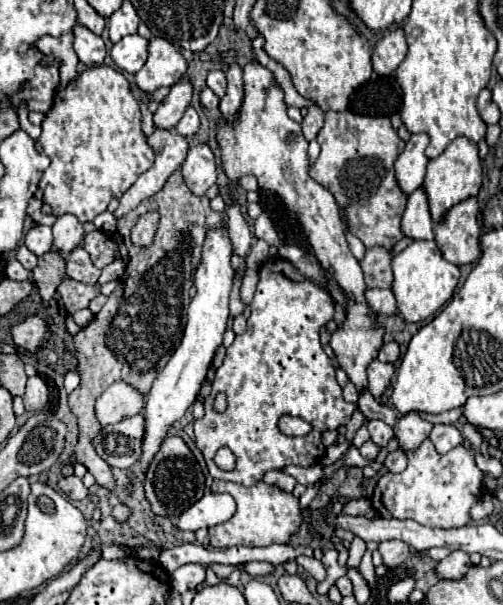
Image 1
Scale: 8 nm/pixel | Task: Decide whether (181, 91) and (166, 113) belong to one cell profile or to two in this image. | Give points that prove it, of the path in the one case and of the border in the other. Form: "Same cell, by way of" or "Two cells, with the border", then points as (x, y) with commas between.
Same cell, by way of (174, 101)

